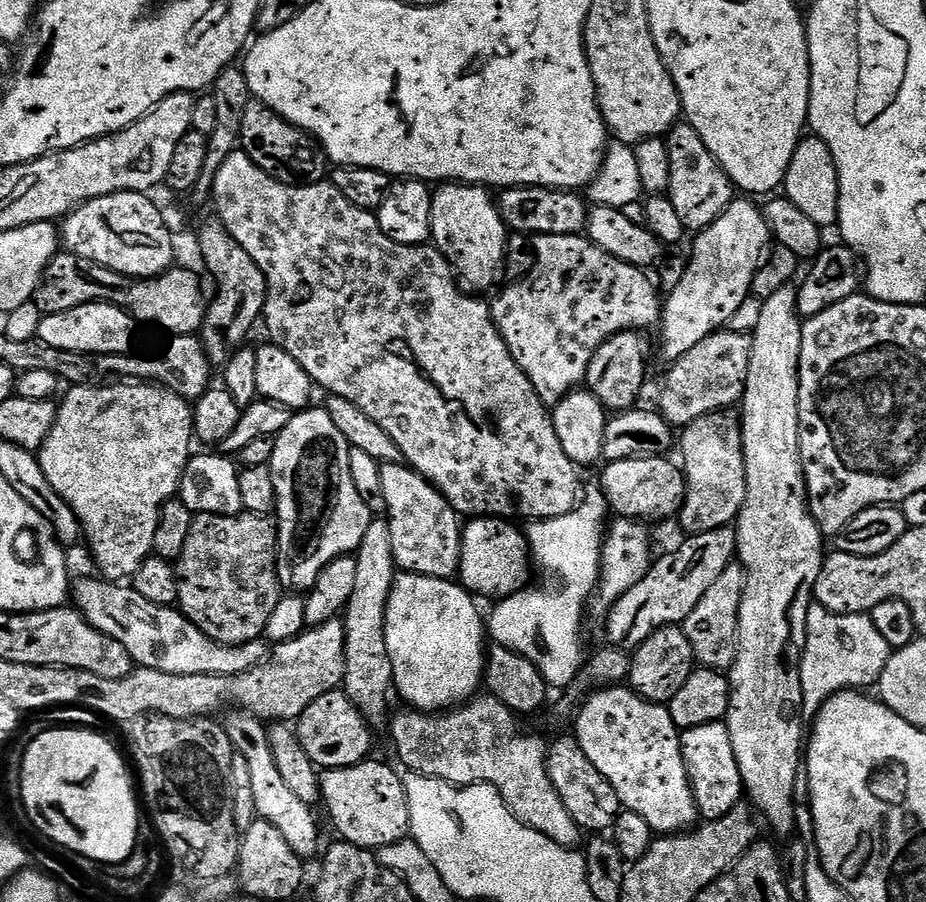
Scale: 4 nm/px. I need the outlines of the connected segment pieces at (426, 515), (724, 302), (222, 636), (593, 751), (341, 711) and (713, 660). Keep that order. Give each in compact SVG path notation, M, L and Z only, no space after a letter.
M407 463L381 464L380 473L382 474L382 494L384 495L386 519L390 530L390 546L396 559L397 569L401 573L413 572L419 576L452 580L460 571L462 520L456 509L425 476L421 476L415 468Z
M733 199L727 210L697 235L700 237L692 248L692 257L687 257L682 280L672 292L667 293L662 304L662 323L658 328L658 332L664 335L660 348L664 351L665 361L682 358L682 354L698 346L702 338L721 331L734 310L749 299L752 278L770 244L770 229L761 205L751 204L748 200L751 199Z
M241 514L238 516L201 516L197 515L190 526L190 534L186 534L186 544L182 546L180 559L175 561L176 569L176 604L184 617L202 634L217 640L219 644L241 644L251 640L259 640L264 636L267 623L270 620L271 611L276 606L276 601L282 596L280 580L276 576L276 525L267 515L264 514Z
M628 686L605 687L593 691L579 705L574 716L575 724L574 735L582 746L582 754L586 754L586 758L594 762L594 770L614 786L614 794L618 794L621 805L650 822L653 833L679 834L697 827L701 815L694 802L692 783L688 781L680 745L681 729L677 728L674 718L670 718L665 705L651 704Z
M343 690L327 692L322 694L322 698L310 702L300 719L295 721L294 727L296 736L302 742L302 750L310 754L317 769L345 768L369 759L373 729L368 727L362 713Z
M733 562L718 574L718 579L702 594L698 606L685 618L682 625L686 638L690 638L693 661L699 667L727 673L736 661L736 645L740 639L740 607L744 593L744 570Z

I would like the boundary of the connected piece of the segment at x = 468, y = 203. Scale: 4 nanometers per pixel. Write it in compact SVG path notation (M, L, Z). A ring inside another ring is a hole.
M444 182L432 194L432 240L434 247L446 258L452 267L456 285L462 292L484 294L492 283L497 283L504 257L508 254L510 229L500 216L500 210L493 193L479 184L458 184Z

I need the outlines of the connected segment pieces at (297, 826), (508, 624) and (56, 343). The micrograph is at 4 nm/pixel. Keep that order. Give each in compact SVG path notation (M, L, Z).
M232 710L229 713L228 717L223 717L222 723L235 751L240 752L242 758L246 758L246 766L250 766L250 782L254 789L257 817L277 827L282 833L282 838L286 838L286 843L290 845L290 850L294 850L294 854L298 854L301 860L311 861L311 856L316 851L321 851L320 828L316 825L315 814L312 813L315 812L313 805L302 802L286 787L282 773L278 771L274 762L274 754L270 750L265 721L243 710Z
M592 482L592 485L583 489L578 503L572 511L562 514L558 518L549 520L537 520L529 523L526 528L526 539L530 549L530 556L544 568L549 568L552 572L561 572L564 581L560 588L553 592L528 592L521 590L512 596L503 597L500 604L489 615L486 620L486 628L497 645L502 648L514 650L522 658L529 660L540 673L544 675L544 681L553 689L564 690L579 674L582 665L586 660L584 648L580 645L580 623L586 616L586 605L589 603L592 593L595 591L596 584L600 581L600 550L602 547L602 533L606 528L604 515L609 515L610 509L604 489L599 483Z
M87 304L62 314L44 316L36 331L40 343L54 350L71 352L98 352L102 356L126 356L137 347L138 325L130 314L113 304Z

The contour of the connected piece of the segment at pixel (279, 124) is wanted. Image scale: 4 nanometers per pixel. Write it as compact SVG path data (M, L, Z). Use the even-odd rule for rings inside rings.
M250 102L246 114L242 114L242 130L239 147L270 178L295 188L325 183L330 172L330 161L320 147L319 140L302 131L298 126L286 122L274 110L259 102Z

